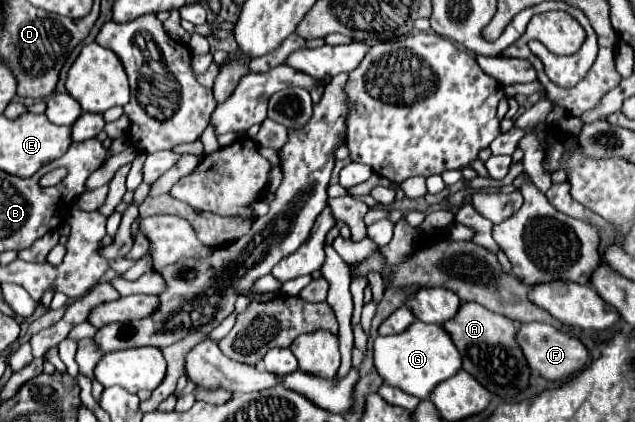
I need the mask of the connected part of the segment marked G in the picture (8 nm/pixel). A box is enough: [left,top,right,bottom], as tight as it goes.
[374,319,462,401]

